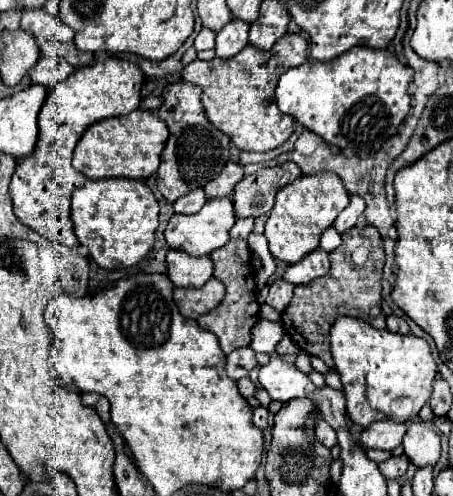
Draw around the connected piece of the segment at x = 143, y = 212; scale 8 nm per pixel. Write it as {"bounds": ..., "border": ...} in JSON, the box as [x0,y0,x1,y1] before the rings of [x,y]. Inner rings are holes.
{"bounds":[72,180,158,268],"border":[[[86,180],[84,186],[72,194],[74,234],[80,244],[90,250],[90,258],[106,268],[130,268],[138,264],[154,246],[154,232],[158,228],[158,200],[152,190],[140,180]]]}

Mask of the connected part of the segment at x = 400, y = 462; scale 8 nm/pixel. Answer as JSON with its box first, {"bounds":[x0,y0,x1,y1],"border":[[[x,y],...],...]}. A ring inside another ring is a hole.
{"bounds":[378,456,408,480],"border":[[[390,456],[386,462],[378,464],[380,472],[384,478],[392,478],[392,480],[402,480],[406,476],[406,468],[408,468],[408,458],[406,456]]]}

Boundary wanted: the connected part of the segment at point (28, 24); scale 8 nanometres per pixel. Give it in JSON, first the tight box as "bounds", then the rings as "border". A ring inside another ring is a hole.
{"bounds":[20,8,74,44],"border":[[[44,8],[24,10],[20,26],[32,32],[38,40],[56,40],[68,44],[74,40],[74,30],[66,26],[58,16],[50,16]]]}

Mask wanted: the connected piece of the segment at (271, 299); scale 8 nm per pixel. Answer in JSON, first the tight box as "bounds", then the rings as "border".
{"bounds":[266,278,294,312],"border":[[[278,278],[270,284],[270,290],[268,290],[268,296],[266,296],[266,304],[270,304],[272,308],[276,308],[278,312],[282,312],[290,300],[292,300],[292,292],[294,292],[294,286],[288,284],[286,280]]]}

